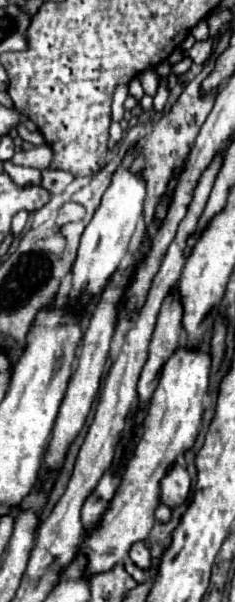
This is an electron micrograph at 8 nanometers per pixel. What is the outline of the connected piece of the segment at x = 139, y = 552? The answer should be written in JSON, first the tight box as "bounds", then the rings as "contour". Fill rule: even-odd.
{"bounds":[131,543,151,571],"contour":[[[135,543],[133,547],[131,547],[131,561],[139,567],[139,569],[143,569],[143,571],[149,571],[149,567],[151,567],[151,553],[149,553],[149,549],[147,549],[147,545],[145,543]]]}

